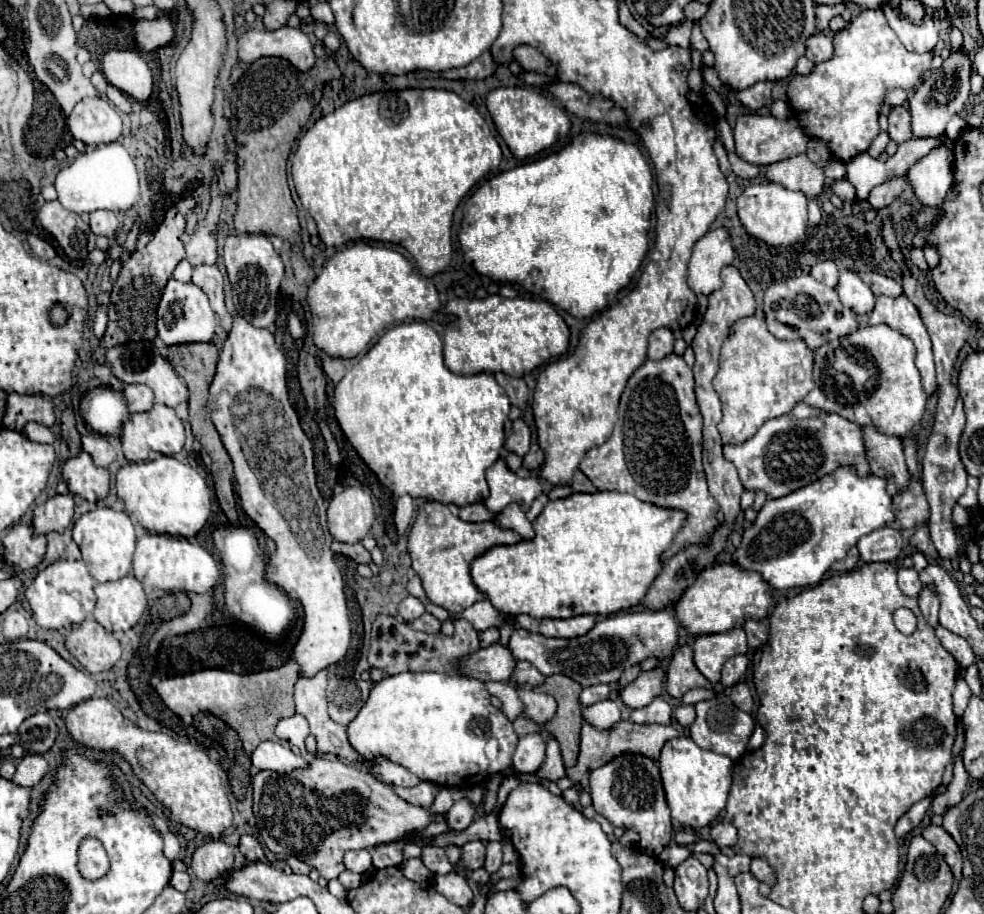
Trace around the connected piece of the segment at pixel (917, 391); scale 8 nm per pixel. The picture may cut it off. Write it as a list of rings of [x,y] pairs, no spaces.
[[[866,325],[866,327],[862,327],[862,329],[858,329],[852,335],[842,339],[841,346],[848,347],[848,345],[870,351],[874,363],[878,365],[878,371],[880,371],[878,373],[878,385],[870,393],[870,397],[856,403],[856,399],[844,399],[840,395],[840,391],[836,393],[836,389],[820,389],[820,385],[824,381],[824,377],[822,377],[824,373],[822,373],[820,365],[816,363],[814,381],[818,383],[818,387],[814,387],[806,395],[804,403],[812,405],[812,407],[818,407],[822,411],[842,415],[844,419],[848,419],[848,421],[852,421],[860,427],[868,425],[868,423],[874,423],[886,435],[904,437],[922,419],[924,409],[926,409],[926,401],[928,401],[928,395],[926,395],[926,391],[920,383],[920,371],[914,365],[914,355],[916,355],[914,343],[906,335],[902,335],[900,331],[896,331],[888,325]]]

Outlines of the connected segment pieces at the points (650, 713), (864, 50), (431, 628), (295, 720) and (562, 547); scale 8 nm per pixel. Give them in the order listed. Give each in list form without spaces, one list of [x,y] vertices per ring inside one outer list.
[[[656,697],[650,705],[646,705],[642,709],[634,709],[630,713],[630,721],[634,721],[634,723],[660,723],[660,725],[670,725],[670,717],[672,717],[672,709],[660,697]]]
[[[864,9],[842,31],[834,35],[834,55],[830,61],[816,63],[808,75],[794,73],[790,77],[786,97],[788,97],[788,105],[792,107],[792,117],[808,137],[828,143],[832,157],[848,163],[852,157],[864,153],[870,147],[872,139],[880,133],[878,115],[884,103],[884,95],[896,87],[910,91],[918,83],[920,73],[930,69],[930,61],[932,61],[932,51],[924,55],[916,55],[910,53],[900,43],[896,33],[888,27],[882,9]]]
[[[424,613],[424,615],[420,615],[420,619],[414,619],[414,621],[410,623],[410,627],[416,629],[416,631],[438,633],[438,631],[440,631],[440,621],[438,621],[436,617],[432,617],[430,613]]]
[[[292,715],[286,719],[280,719],[276,725],[276,737],[288,741],[290,745],[296,745],[300,751],[304,751],[304,739],[310,735],[308,721],[304,715]]]
[[[596,491],[596,493],[572,493],[564,499],[556,499],[556,501],[548,501],[548,505],[544,507],[544,511],[538,515],[538,519],[534,521],[534,539],[530,541],[520,541],[516,545],[498,545],[492,547],[490,551],[486,551],[484,555],[480,555],[478,559],[474,559],[472,563],[472,581],[476,583],[476,587],[490,599],[490,603],[504,615],[520,615],[526,613],[530,617],[542,619],[542,617],[554,617],[554,619],[566,619],[566,617],[576,617],[576,615],[612,615],[616,611],[628,609],[638,605],[644,595],[648,593],[650,585],[654,583],[656,575],[660,573],[662,565],[664,565],[664,553],[668,551],[668,547],[672,545],[676,533],[680,531],[680,527],[686,523],[686,513],[680,509],[668,509],[668,507],[656,507],[654,503],[644,503],[640,499],[636,499],[634,495],[628,493],[618,493],[618,491]]]

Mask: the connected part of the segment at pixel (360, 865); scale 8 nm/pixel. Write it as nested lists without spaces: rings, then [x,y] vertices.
[[[360,849],[360,851],[348,851],[344,855],[344,865],[348,871],[352,873],[366,873],[368,869],[372,869],[372,855],[368,849]]]

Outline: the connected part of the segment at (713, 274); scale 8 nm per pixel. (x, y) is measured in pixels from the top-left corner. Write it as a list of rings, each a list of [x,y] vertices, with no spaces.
[[[726,227],[708,231],[696,241],[688,263],[688,285],[696,295],[710,295],[722,287],[720,269],[734,261],[734,245]]]

